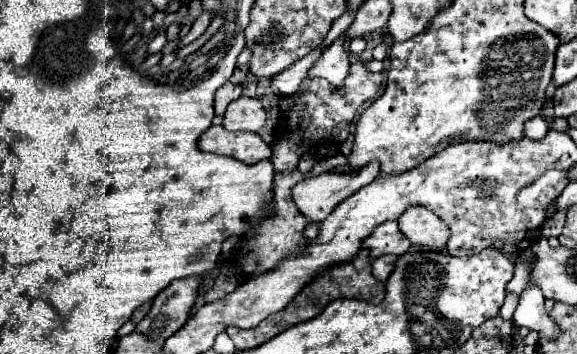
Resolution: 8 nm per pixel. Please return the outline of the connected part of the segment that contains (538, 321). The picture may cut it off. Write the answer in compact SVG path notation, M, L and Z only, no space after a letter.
M528 248L524 260L526 260L530 276L522 290L518 308L514 312L514 322L516 322L516 326L526 326L530 330L536 330L540 334L540 338L556 338L558 328L544 310L544 294L540 294L538 286L532 286L532 266L536 264L534 256L536 256L534 250Z

